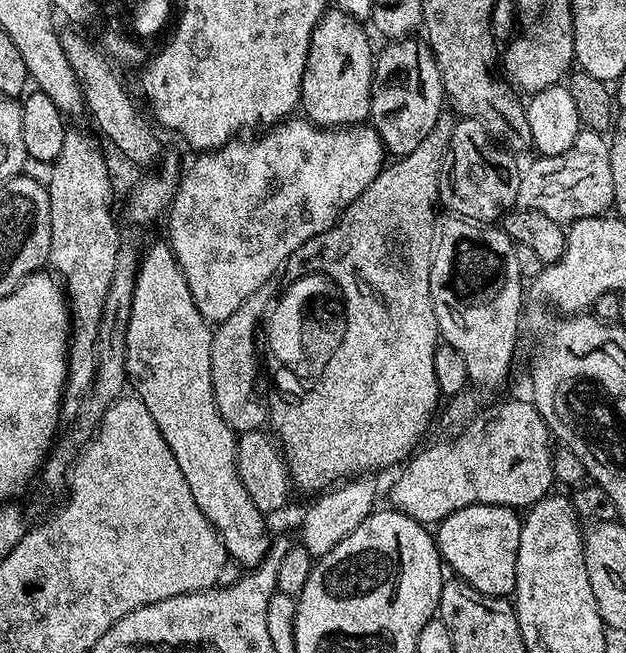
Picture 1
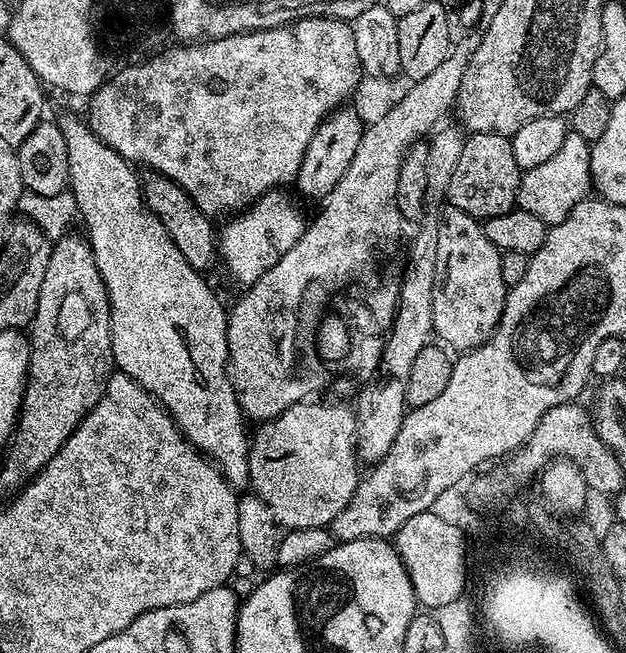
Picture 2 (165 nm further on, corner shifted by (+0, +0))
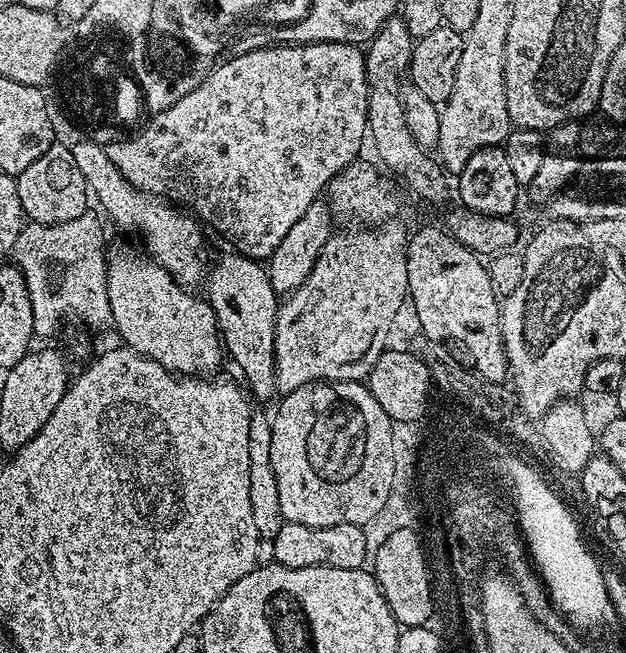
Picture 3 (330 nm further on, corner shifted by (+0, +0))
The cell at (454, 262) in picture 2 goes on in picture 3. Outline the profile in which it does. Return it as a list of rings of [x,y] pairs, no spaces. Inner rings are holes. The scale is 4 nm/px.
[[[393,18],[385,24],[380,25],[378,34],[370,41],[366,48],[365,66],[368,71],[368,132],[374,136],[375,145],[378,146],[378,160],[381,165],[393,177],[401,176],[408,183],[408,188],[420,200],[425,200],[428,204],[444,204],[448,200],[448,180],[449,173],[445,172],[439,159],[432,160],[427,151],[421,148],[415,141],[414,134],[410,132],[410,127],[406,122],[406,114],[403,113],[402,87],[400,83],[405,83],[406,73],[409,71],[412,62],[412,46],[414,38],[406,26],[403,18]]]

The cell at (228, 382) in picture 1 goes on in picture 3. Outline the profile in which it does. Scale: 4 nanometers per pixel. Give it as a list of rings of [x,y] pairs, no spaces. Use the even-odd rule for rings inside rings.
[[[384,222],[379,226],[360,226],[357,232],[333,231],[332,237],[326,242],[318,262],[314,262],[314,270],[298,286],[295,292],[287,297],[288,300],[279,305],[276,310],[276,337],[274,338],[274,354],[276,355],[276,387],[281,393],[298,390],[298,386],[306,386],[314,383],[315,380],[359,380],[363,381],[378,362],[378,358],[389,347],[388,335],[392,332],[392,323],[400,312],[400,307],[405,307],[408,296],[408,279],[406,278],[406,258],[408,257],[409,233],[404,233],[404,228],[394,222]]]

